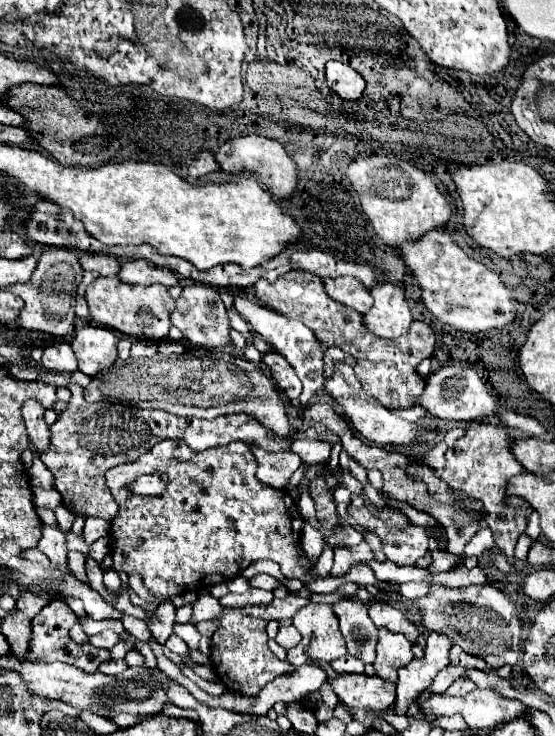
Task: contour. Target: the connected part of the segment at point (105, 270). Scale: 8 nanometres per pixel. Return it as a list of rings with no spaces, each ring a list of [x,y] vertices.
[[[83,254],[79,258],[83,270],[95,270],[101,276],[117,276],[119,274],[119,260],[105,254]]]

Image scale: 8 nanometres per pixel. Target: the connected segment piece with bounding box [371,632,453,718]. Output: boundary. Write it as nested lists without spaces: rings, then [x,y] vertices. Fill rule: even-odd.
[[[431,632],[427,638],[427,646],[425,646],[425,656],[421,660],[413,658],[407,666],[403,666],[399,670],[399,680],[397,680],[397,700],[395,706],[391,706],[391,710],[373,710],[371,716],[375,718],[383,718],[385,714],[395,714],[395,716],[405,716],[409,704],[413,702],[413,698],[427,690],[427,686],[431,684],[433,676],[449,666],[449,650],[453,646],[453,640],[447,634],[441,632]]]

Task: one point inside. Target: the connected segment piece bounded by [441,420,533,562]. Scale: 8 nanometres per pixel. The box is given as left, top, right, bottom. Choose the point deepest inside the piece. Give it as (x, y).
(480, 464)

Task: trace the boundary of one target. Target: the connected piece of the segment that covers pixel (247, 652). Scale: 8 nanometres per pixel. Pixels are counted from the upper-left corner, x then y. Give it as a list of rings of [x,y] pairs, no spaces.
[[[287,596],[283,600],[273,598],[267,606],[245,606],[245,608],[225,608],[219,618],[219,630],[211,638],[211,666],[217,670],[219,680],[235,692],[243,692],[247,696],[257,696],[261,688],[271,682],[279,674],[291,672],[291,664],[279,660],[267,646],[265,626],[269,620],[291,618],[301,606],[309,604],[309,598]]]

